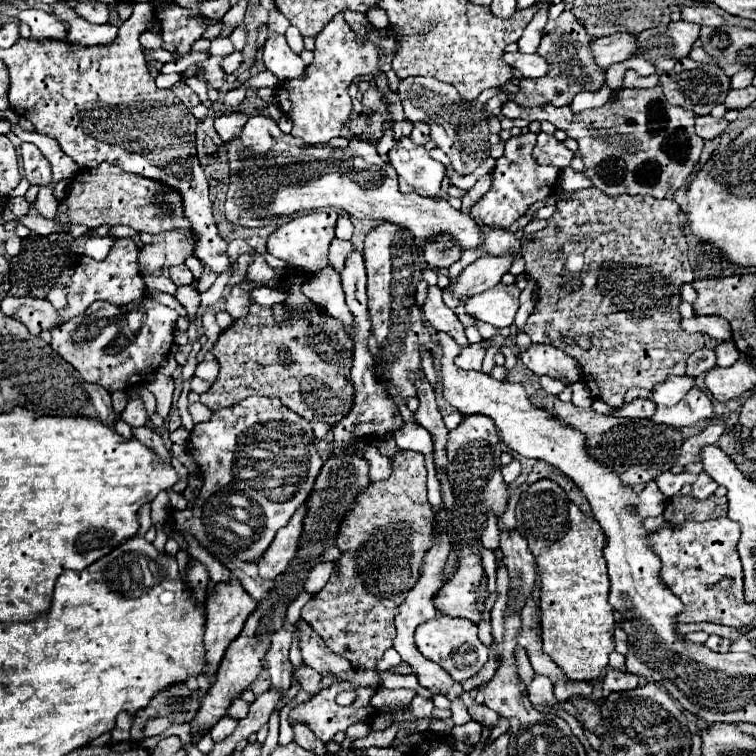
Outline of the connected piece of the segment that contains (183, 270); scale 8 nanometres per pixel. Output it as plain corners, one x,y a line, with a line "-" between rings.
182,263
182,265
176,265
176,267
170,267
170,277
172,281
180,287
180,285
190,285
194,281
194,275
192,271

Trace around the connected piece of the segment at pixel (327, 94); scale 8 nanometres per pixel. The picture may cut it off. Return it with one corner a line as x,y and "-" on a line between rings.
342,15
334,17
322,33
316,37
316,49
314,49
314,61
308,65
306,79
298,81
286,81
278,87
278,103
280,109
292,119
294,129
292,135
300,137
308,145
320,145
328,143
330,139
338,137
342,127
346,125
352,103
348,97
348,87
358,75
376,75
378,69
378,53
396,53
398,43
394,41
394,29
386,33
378,33
378,29
372,29
366,35
366,43
360,45
350,25
344,21

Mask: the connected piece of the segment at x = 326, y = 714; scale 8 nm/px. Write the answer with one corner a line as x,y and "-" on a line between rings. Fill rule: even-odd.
344,681
344,683
336,683
336,685
332,685
332,687
328,687
328,689
324,689
324,691
320,691
318,695
314,695
312,699
308,699
308,701
304,701
304,703
296,703
292,709
290,709
290,713
288,713
288,721
290,721
290,725
294,725
294,723
304,723
314,735
318,735
324,743
326,741
330,741
330,731
346,731
350,725
354,725
354,723
360,723
360,721
370,721
374,715
376,715
376,709
370,705
370,699
374,697
374,689
370,689
370,687
362,687
362,685
354,685
354,683
348,683
348,681
-
348,689
354,689
356,693
358,693
358,699
350,705
350,707
340,707
340,705
336,705
336,695
340,693
340,691
348,691

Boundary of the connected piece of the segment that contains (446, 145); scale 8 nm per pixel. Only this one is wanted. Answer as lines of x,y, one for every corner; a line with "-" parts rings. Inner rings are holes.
406,77
406,79
402,79
400,81
400,87
398,87
398,95
400,95
400,101
402,101
402,105
404,105
404,115
406,115
406,119
410,119
412,123
414,121
424,121
424,123
428,123
430,125
430,129
432,129
432,139
436,139
438,143
440,143
440,149
450,157
450,161
452,161
452,165
454,165
454,169
460,173
460,175
466,175
466,173
472,173
490,153
486,153
488,149
490,149
490,141
488,141
488,137
490,137
490,131
488,131
488,117
490,117
490,113
488,111
484,111
484,105
482,103
476,103
476,101
466,101
466,99
462,99
460,95
458,95
458,91
452,87
452,85
448,85
448,83
442,83
442,81
436,81
434,77
-
476,147
480,149
480,157
482,157
482,161
474,161
472,157
476,155
474,151
476,151

